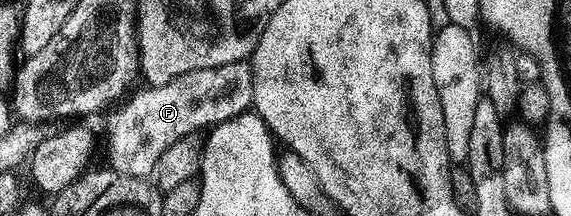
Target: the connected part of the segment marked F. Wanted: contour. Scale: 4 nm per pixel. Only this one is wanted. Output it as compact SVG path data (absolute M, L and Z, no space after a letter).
M247 61L217 65L213 69L193 69L193 73L181 73L181 77L169 81L169 85L147 85L142 89L144 91L137 92L106 116L111 133L110 170L126 175L154 176L157 157L161 157L173 141L229 121L250 112L253 107L253 73Z

